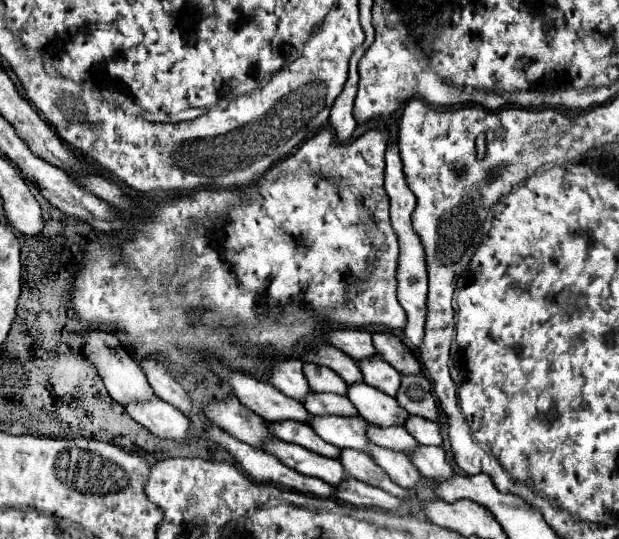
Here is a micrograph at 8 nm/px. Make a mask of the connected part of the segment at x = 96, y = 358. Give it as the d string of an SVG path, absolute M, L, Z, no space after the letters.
M88 331L86 333L86 341L82 345L82 353L96 367L96 371L102 377L110 397L116 399L118 403L126 405L130 401L144 401L144 399L150 399L154 395L152 387L146 381L146 375L140 369L140 365L120 345L120 341L118 341L118 337L114 333L108 333L108 331Z

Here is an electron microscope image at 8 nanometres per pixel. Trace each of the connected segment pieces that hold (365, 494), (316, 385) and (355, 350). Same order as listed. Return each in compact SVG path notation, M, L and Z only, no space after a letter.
M344 479L344 483L336 485L336 499L346 501L354 507L378 507L378 509L386 509L386 511L396 511L400 507L400 499L376 489L372 485L366 485L358 479Z
M304 363L304 377L310 385L312 391L316 393L336 393L336 395L346 395L348 385L340 375L336 375L332 369L316 365L316 363Z
M330 329L326 331L326 339L330 345L338 347L356 361L376 355L372 335L364 329Z

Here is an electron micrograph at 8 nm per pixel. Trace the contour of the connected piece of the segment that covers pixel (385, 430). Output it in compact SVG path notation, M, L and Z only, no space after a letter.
M368 425L368 439L380 447L388 447L394 451L412 453L416 449L416 439L408 435L404 427L376 427Z

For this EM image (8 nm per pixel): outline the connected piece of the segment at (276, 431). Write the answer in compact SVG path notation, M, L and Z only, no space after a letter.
M280 421L280 423L268 423L268 425L272 427L272 435L276 435L280 441L302 445L314 453L320 453L320 455L332 457L332 459L338 459L338 455L340 455L340 449L322 441L306 423Z

